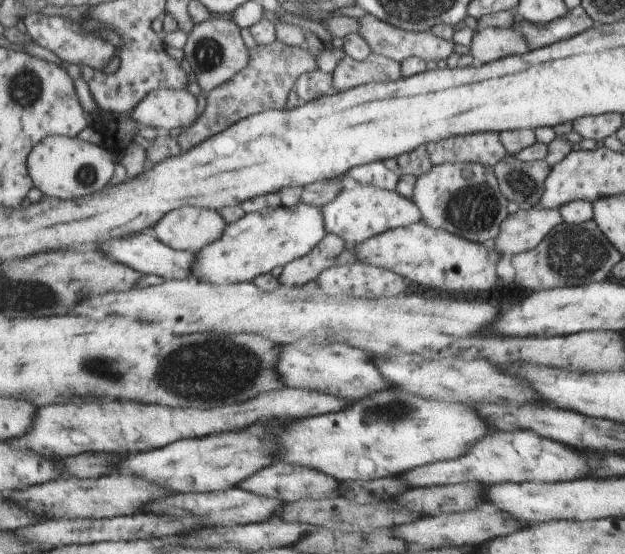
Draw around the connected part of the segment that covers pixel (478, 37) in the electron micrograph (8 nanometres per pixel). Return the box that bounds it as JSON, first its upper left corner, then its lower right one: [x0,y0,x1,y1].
[470,27,530,64]

